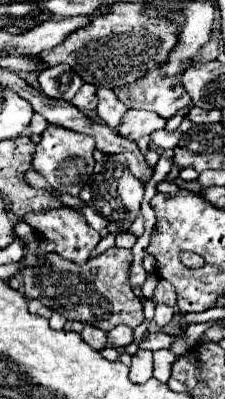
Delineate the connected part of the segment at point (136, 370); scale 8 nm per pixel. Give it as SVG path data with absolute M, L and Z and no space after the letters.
M139 349L139 351L133 355L129 379L131 379L133 383L145 383L145 381L151 379L151 373L153 373L153 353Z

